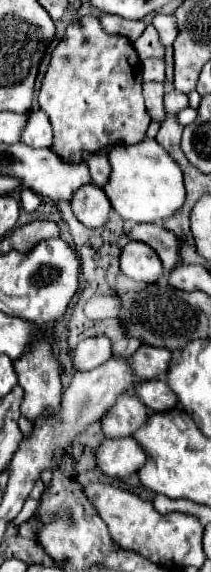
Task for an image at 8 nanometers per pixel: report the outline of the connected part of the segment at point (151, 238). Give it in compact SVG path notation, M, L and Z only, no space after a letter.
M149 223L149 225L135 225L131 231L129 231L129 239L131 241L143 241L143 243L149 243L155 253L159 255L161 263L163 263L163 269L169 273L173 269L173 265L177 265L181 259L179 259L179 253L177 253L177 237L167 231L165 227L157 225L157 223Z

